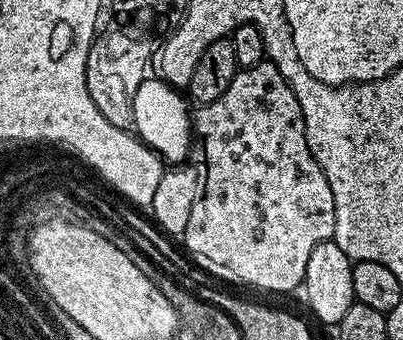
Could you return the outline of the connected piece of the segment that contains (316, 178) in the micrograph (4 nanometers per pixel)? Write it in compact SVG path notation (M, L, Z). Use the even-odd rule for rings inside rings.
M263 61L238 70L232 85L216 101L197 108L192 131L202 142L202 192L192 205L184 236L186 251L218 279L259 287L262 291L290 291L302 287L312 249L334 237L336 205L328 177L312 157L306 140L304 113L296 93L276 65Z

